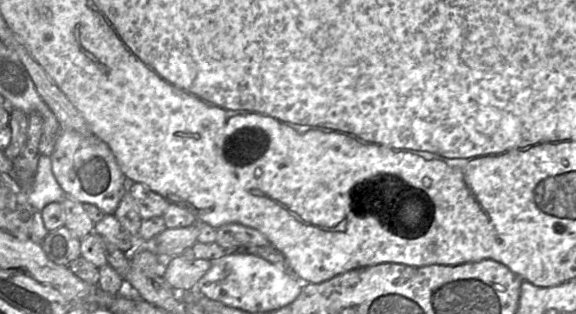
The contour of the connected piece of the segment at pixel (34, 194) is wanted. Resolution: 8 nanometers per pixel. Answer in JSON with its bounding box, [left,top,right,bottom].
[21,154,66,211]

